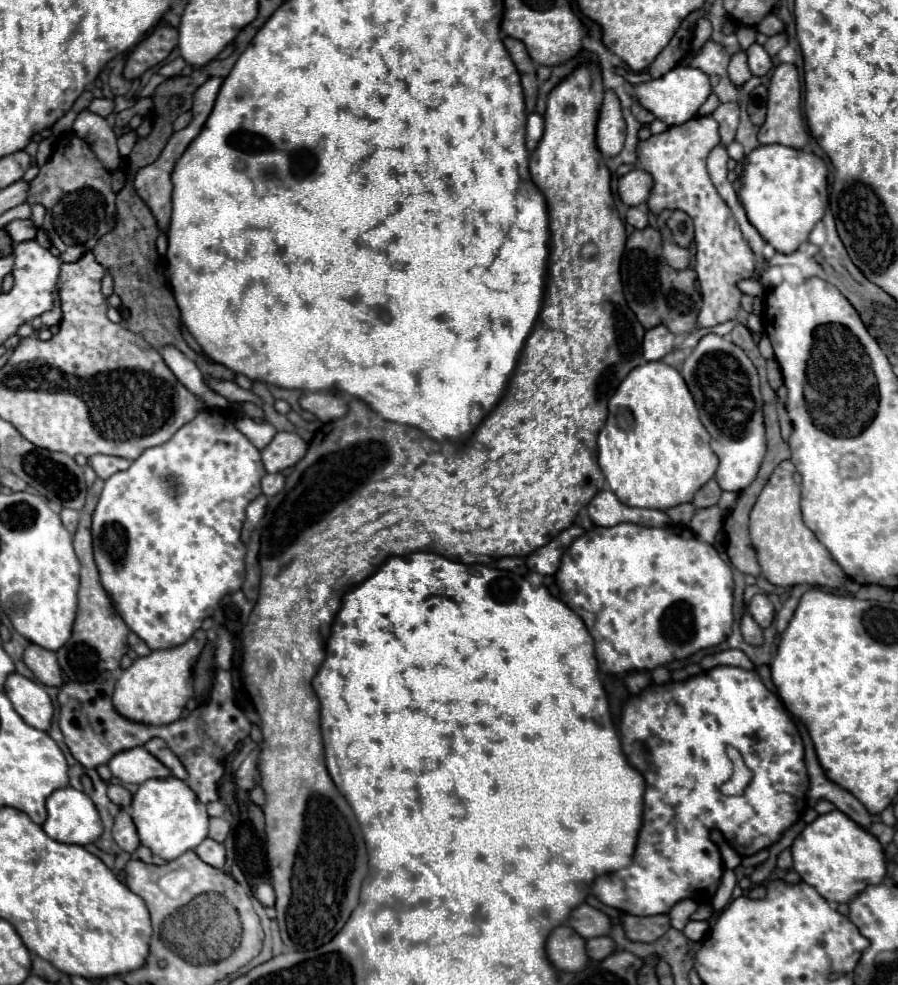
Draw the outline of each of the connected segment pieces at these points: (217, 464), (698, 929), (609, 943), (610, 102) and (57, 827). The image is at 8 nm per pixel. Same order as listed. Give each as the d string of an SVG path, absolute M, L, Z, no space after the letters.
M201 408L169 442L145 450L127 470L107 478L93 512L93 548L101 584L125 624L151 650L187 642L201 628L201 622L213 614L223 594L241 590L245 580L241 526L247 504L261 494L259 482L265 468L261 452L237 430L235 418L211 410Z
M689 920L687 926L683 928L683 934L685 934L687 938L691 938L693 942L701 942L701 940L705 938L707 930L709 930L709 924L707 924L707 922L695 922L695 920Z
M599 936L599 938L591 938L587 942L587 954L593 960L603 960L607 958L611 952L615 950L615 940L609 936Z
M613 90L605 92L603 104L599 108L599 140L597 148L603 158L617 156L625 142L625 120L621 116L621 106Z
M67 786L67 788L55 790L47 798L47 820L43 824L43 830L45 830L47 836L51 836L57 842L85 846L85 844L95 842L101 836L103 824L101 824L99 812L97 812L95 804L91 802L91 798L87 794L81 794L81 790Z

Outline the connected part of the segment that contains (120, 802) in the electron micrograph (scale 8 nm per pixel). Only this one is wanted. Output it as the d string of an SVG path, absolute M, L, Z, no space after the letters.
M109 784L109 792L107 796L121 808L127 808L131 804L131 792L125 788L125 786L119 786L119 784Z

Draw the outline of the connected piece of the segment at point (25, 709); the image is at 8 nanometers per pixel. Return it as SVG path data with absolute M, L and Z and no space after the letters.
M9 674L5 682L5 694L11 700L17 714L33 728L47 732L53 718L53 702L49 694L37 682L21 676Z

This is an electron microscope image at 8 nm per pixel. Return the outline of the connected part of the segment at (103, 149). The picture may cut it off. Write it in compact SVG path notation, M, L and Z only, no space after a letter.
M83 110L73 124L73 132L89 144L89 148L95 152L95 156L109 172L117 170L121 162L121 156L117 150L117 136L111 130L111 126L105 122L105 118L89 110Z

